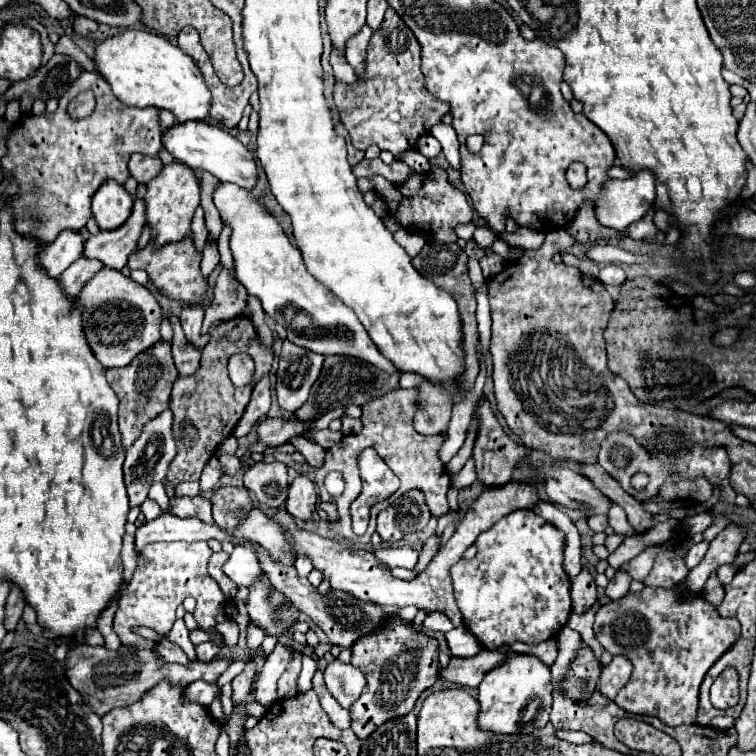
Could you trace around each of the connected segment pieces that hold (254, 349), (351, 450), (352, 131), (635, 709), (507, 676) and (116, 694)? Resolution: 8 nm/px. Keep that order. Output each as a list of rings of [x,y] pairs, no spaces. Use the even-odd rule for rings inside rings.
[[[240,314],[232,320],[224,320],[224,322],[216,324],[214,328],[210,328],[210,342],[202,350],[200,370],[194,376],[176,378],[174,388],[172,388],[172,396],[170,396],[170,410],[174,414],[174,422],[180,422],[180,424],[192,422],[198,428],[198,438],[190,446],[186,446],[182,442],[178,454],[174,456],[174,462],[168,468],[164,484],[170,484],[176,488],[182,482],[198,482],[200,480],[204,464],[216,454],[216,448],[220,446],[220,442],[234,432],[234,426],[240,420],[240,416],[252,396],[252,388],[254,388],[256,380],[260,380],[262,376],[266,376],[270,372],[272,356],[274,356],[272,348],[262,344],[252,320],[244,314]],[[236,352],[246,352],[256,362],[254,382],[250,382],[242,388],[238,388],[230,382],[228,370],[226,370],[228,358]],[[180,466],[182,466],[182,480],[180,480]]]
[[[410,388],[410,390],[394,390],[388,392],[386,396],[372,400],[368,404],[362,406],[362,422],[364,428],[358,434],[348,434],[342,436],[342,440],[338,444],[334,444],[330,450],[326,450],[324,456],[324,464],[316,468],[316,486],[320,490],[320,500],[324,502],[332,502],[336,504],[338,510],[338,520],[330,522],[330,530],[338,536],[342,536],[344,540],[354,540],[352,534],[352,526],[350,526],[350,504],[352,504],[352,468],[356,468],[356,456],[360,450],[374,446],[376,452],[382,456],[382,460],[390,466],[390,470],[400,478],[400,490],[392,496],[400,496],[402,492],[410,490],[410,488],[420,488],[426,496],[426,504],[430,506],[432,516],[444,516],[448,512],[448,500],[446,500],[446,492],[450,488],[450,476],[448,470],[444,466],[444,462],[438,456],[438,450],[444,442],[442,436],[422,436],[414,430],[412,426],[412,418],[414,418],[414,410],[418,410],[418,390]],[[332,470],[338,470],[344,476],[346,488],[344,494],[338,498],[332,498],[326,488],[324,488],[324,476]]]
[[[394,8],[386,10],[382,26],[372,34],[366,58],[366,80],[358,80],[352,88],[336,84],[334,102],[354,148],[366,150],[376,144],[380,150],[390,150],[394,156],[414,148],[416,140],[428,134],[430,128],[450,112],[450,104],[438,102],[438,98],[426,90],[420,70],[420,44]]]
[[[644,588],[642,592],[624,596],[604,604],[596,612],[594,634],[610,654],[624,654],[632,660],[634,672],[628,684],[618,692],[614,702],[632,714],[658,716],[668,726],[694,724],[698,716],[698,690],[708,668],[736,642],[740,636],[740,622],[718,616],[716,608],[702,596],[684,598],[674,588]]]
[[[518,656],[496,666],[484,676],[478,692],[478,726],[482,726],[482,730],[496,734],[534,734],[542,730],[550,720],[550,668],[542,664],[536,656]]]
[[[78,644],[74,650],[68,650],[68,656],[64,660],[66,676],[70,684],[82,694],[84,702],[100,716],[110,712],[112,708],[128,706],[138,702],[146,690],[154,688],[160,680],[168,680],[172,686],[184,686],[194,680],[204,680],[204,682],[216,682],[222,672],[234,662],[234,656],[230,658],[216,658],[210,662],[200,662],[200,660],[190,660],[186,666],[178,664],[168,664],[164,658],[154,656],[154,648],[142,648],[134,650],[132,646],[122,646],[118,650],[108,650],[106,646],[88,646],[88,644]]]

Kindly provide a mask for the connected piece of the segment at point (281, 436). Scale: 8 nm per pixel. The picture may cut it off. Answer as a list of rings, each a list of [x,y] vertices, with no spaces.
[[[266,418],[260,422],[256,430],[256,440],[266,446],[278,446],[288,442],[294,434],[304,434],[310,428],[310,422],[298,422],[298,420],[280,420],[280,418]]]

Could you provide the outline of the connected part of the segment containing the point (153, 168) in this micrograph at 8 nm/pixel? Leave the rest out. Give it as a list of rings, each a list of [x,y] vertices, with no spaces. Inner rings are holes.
[[[132,154],[130,156],[130,174],[138,182],[150,182],[160,170],[162,162],[158,156],[144,156],[144,154]]]

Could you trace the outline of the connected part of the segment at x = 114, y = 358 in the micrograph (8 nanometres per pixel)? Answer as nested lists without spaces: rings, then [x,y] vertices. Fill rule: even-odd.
[[[102,268],[94,278],[82,288],[76,300],[84,306],[84,332],[88,344],[104,368],[128,366],[142,350],[160,342],[160,324],[164,320],[164,310],[154,298],[154,294],[126,276],[122,270]]]

